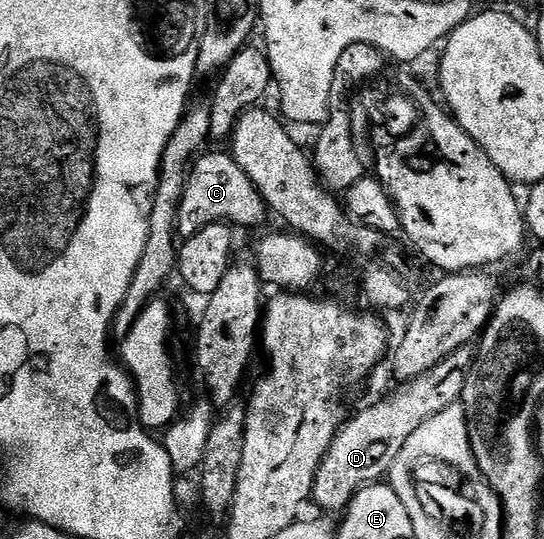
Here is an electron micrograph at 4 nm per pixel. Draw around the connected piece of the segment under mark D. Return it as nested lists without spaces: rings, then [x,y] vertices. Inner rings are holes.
[[[473,346],[460,347],[432,365],[426,373],[420,373],[420,377],[399,382],[398,388],[387,399],[355,415],[353,412],[336,433],[318,465],[318,472],[314,474],[313,502],[318,502],[326,510],[323,512],[341,512],[360,488],[379,482],[385,476],[382,474],[386,470],[387,474],[395,466],[394,458],[405,452],[406,442],[414,431],[429,418],[461,400],[475,354]]]

